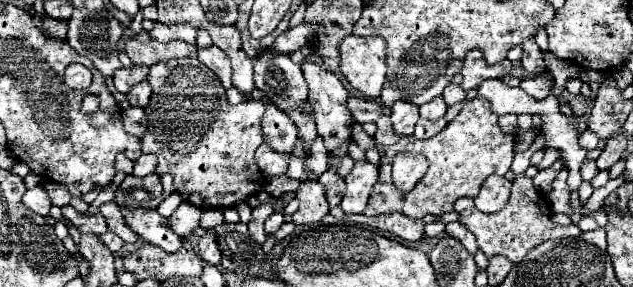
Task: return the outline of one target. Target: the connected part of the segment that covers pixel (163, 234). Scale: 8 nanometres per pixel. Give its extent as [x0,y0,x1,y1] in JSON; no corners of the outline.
[120,206,182,252]

